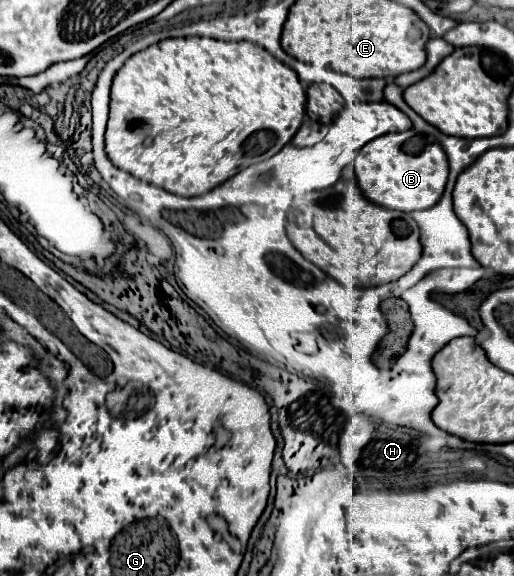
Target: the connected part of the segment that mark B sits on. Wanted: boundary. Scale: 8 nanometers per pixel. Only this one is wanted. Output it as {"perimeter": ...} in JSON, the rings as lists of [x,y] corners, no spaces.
{"perimeter":[[[416,130],[392,132],[368,142],[358,152],[356,174],[360,190],[370,202],[392,210],[414,212],[432,208],[440,200],[448,180],[448,158],[442,146],[426,134],[418,134]]]}

